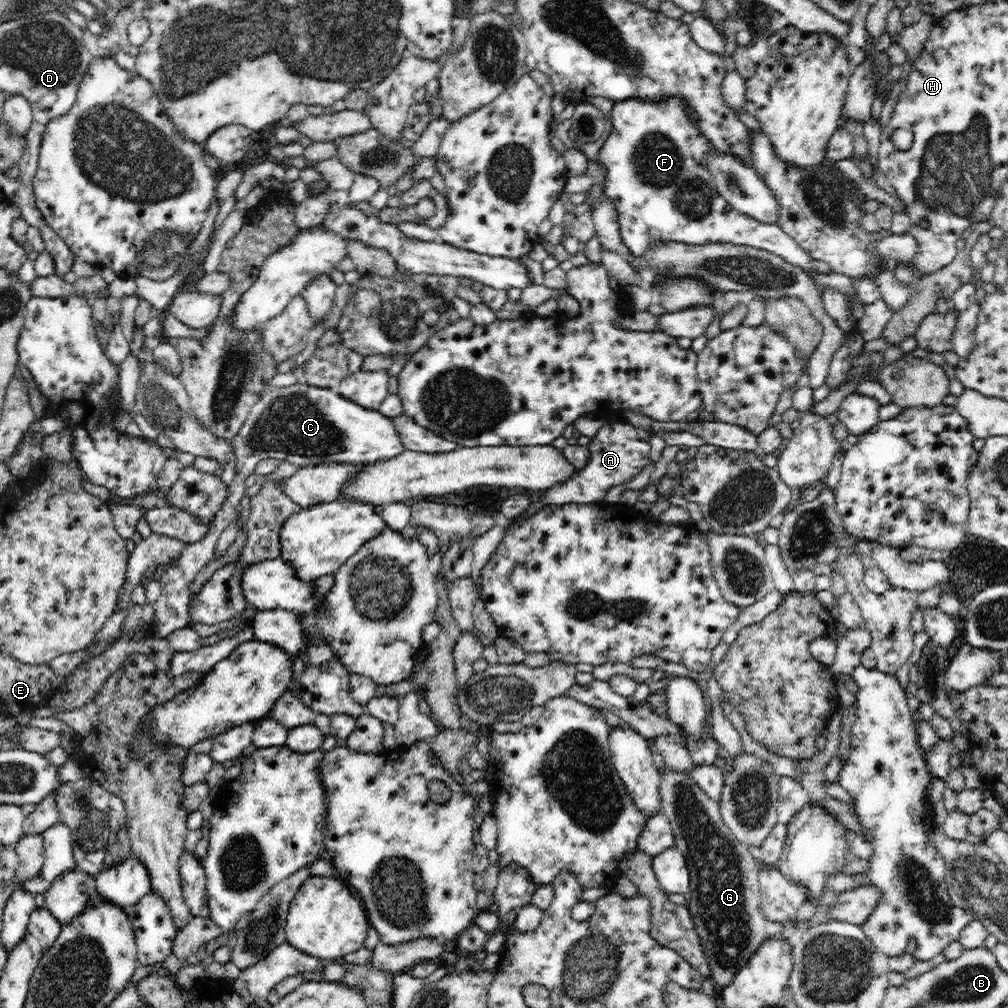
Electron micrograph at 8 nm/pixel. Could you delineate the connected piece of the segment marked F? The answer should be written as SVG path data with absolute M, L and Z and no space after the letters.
M673 97L672 99L652 101L650 99L636 99L614 103L609 112L612 119L612 132L601 145L594 163L606 169L602 187L603 199L613 204L618 219L618 231L622 246L632 256L640 256L648 250L648 246L656 240L673 240L686 244L732 243L751 246L774 253L794 267L800 267L808 273L810 281L823 293L826 289L840 291L846 299L849 315L858 322L864 316L865 304L857 297L853 290L852 279L838 273L824 274L816 272L812 266L810 255L784 233L776 224L764 224L751 216L742 214L730 207L730 204L717 192L714 177L703 163L708 154L714 152L713 145L700 133L696 127L698 117L688 105L686 99Z

